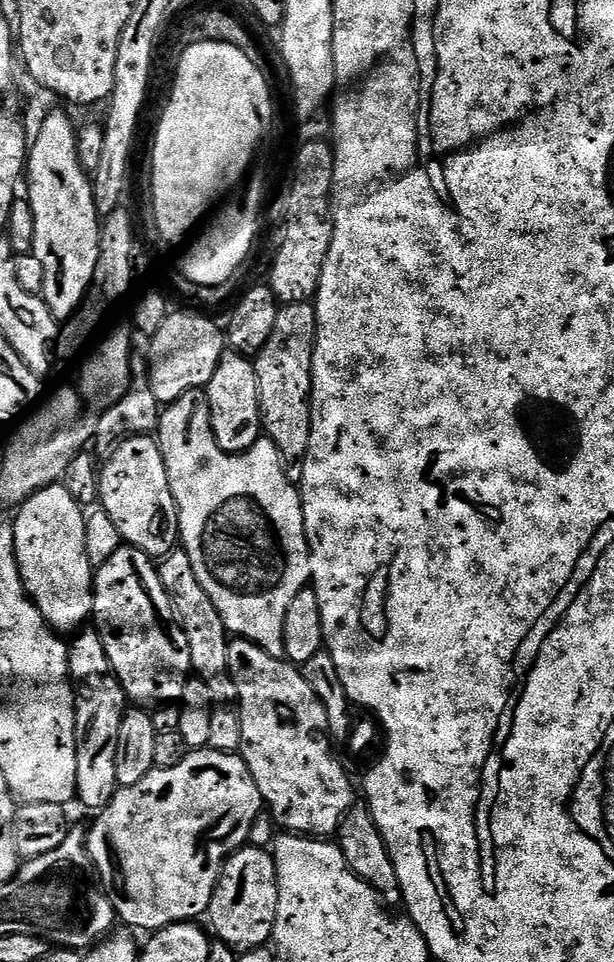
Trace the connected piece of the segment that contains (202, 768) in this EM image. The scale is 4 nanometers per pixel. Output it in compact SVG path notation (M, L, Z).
M192 750L180 759L176 766L169 769L158 769L153 767L151 772L129 788L120 788L112 800L105 808L99 809L96 821L86 832L86 860L92 863L92 868L96 871L96 876L100 879L102 895L108 900L112 911L116 913L119 923L129 929L141 928L144 934L158 932L160 929L171 924L182 924L195 921L207 913L210 906L211 896L214 894L215 886L220 878L220 871L224 867L225 861L236 852L237 849L245 847L249 843L252 835L252 827L262 812L262 801L256 785L252 782L252 777L248 775L248 770L244 766L243 759L239 755L227 752L216 752L211 750Z

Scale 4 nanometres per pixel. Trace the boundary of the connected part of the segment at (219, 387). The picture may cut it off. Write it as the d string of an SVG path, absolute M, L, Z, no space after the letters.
M231 350L225 351L224 356L218 362L218 370L214 370L214 378L210 378L206 389L208 401L208 420L212 423L212 437L214 442L224 452L245 452L254 442L261 439L260 426L260 399L258 398L258 380L256 378L255 363L247 356Z

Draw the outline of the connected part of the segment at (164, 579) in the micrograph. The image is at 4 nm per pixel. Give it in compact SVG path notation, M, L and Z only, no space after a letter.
M173 550L168 556L163 557L161 564L164 565L158 568L158 583L164 595L166 612L171 625L176 627L178 632L180 627L179 635L182 637L191 671L204 679L204 684L214 701L222 702L226 697L229 699L234 690L226 666L230 640L226 635L224 623L220 621L220 615L212 611L208 596L202 590L202 586L198 586L198 580L194 578L190 560L185 552Z

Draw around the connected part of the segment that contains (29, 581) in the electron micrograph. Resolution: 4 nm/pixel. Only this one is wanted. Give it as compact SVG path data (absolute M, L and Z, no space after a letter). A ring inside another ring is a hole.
M60 482L38 490L17 512L11 525L24 591L53 632L75 633L83 625L80 623L91 617L94 591L94 569L86 558L85 513Z

